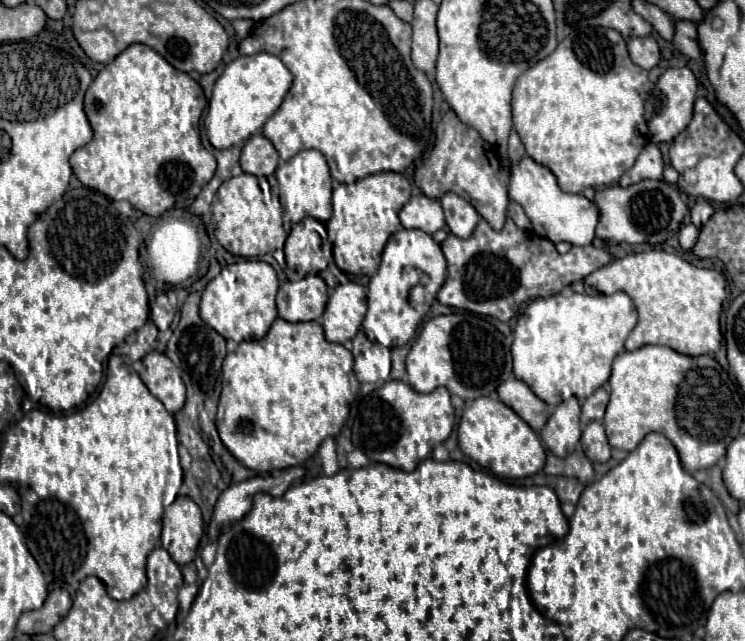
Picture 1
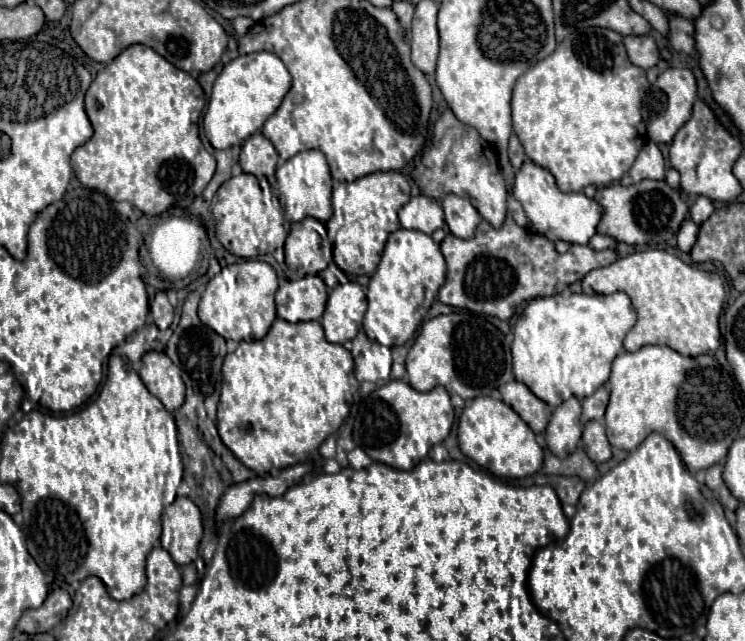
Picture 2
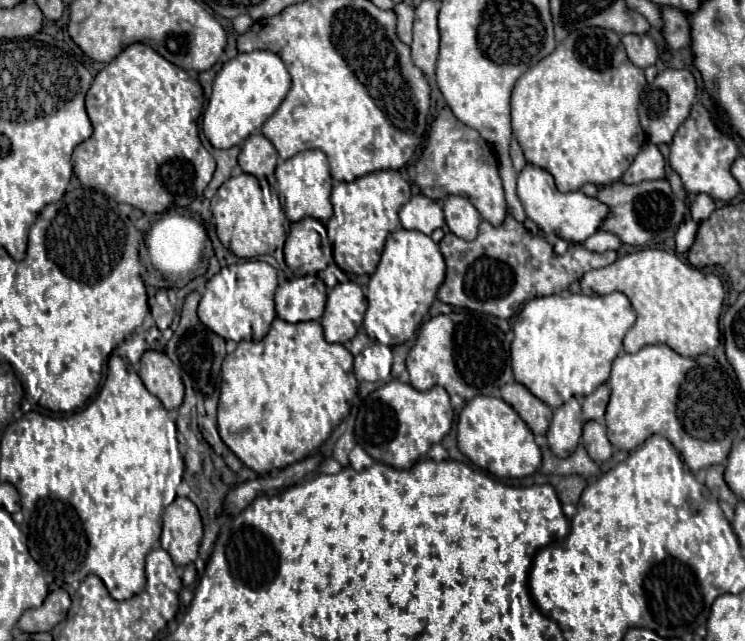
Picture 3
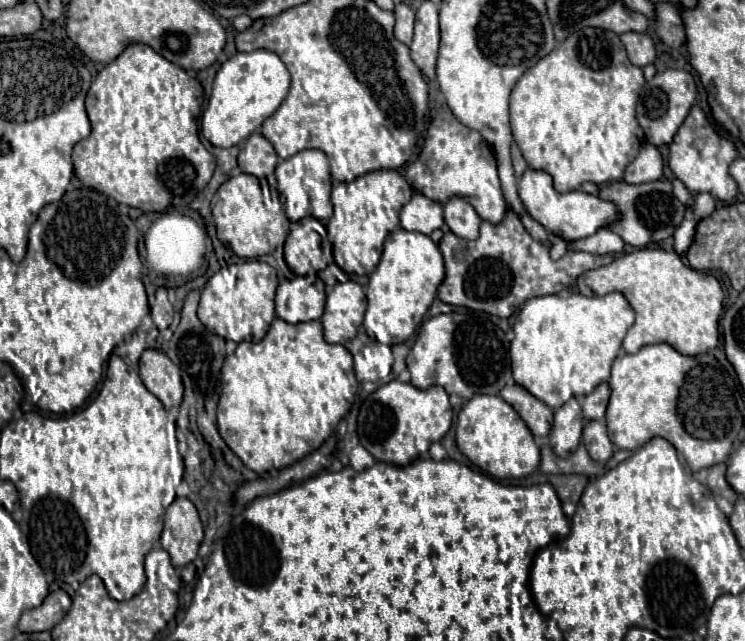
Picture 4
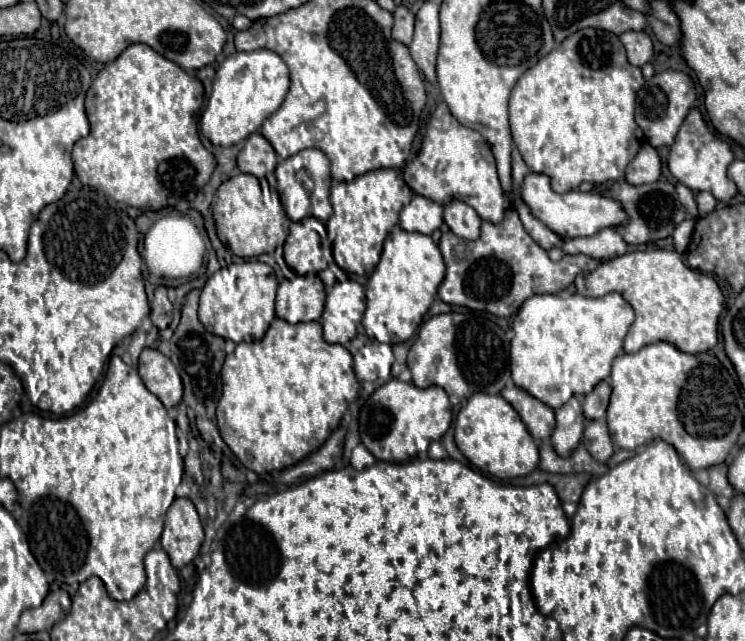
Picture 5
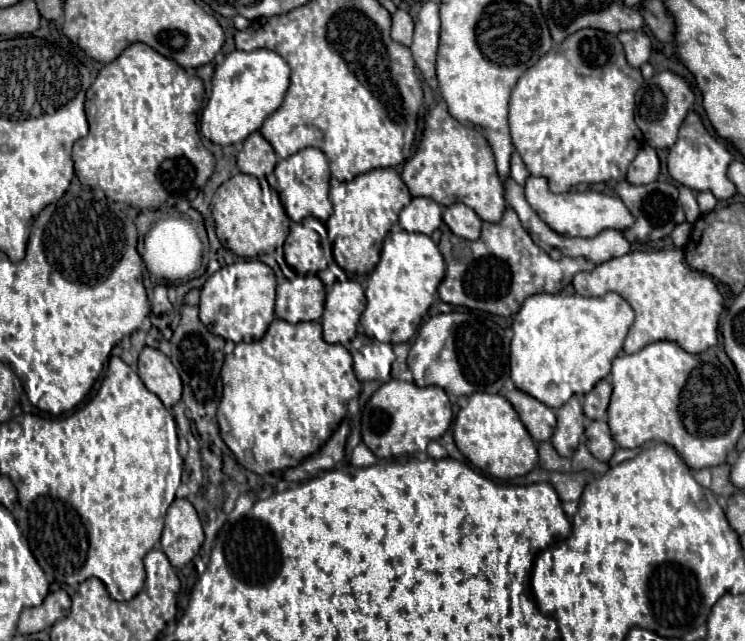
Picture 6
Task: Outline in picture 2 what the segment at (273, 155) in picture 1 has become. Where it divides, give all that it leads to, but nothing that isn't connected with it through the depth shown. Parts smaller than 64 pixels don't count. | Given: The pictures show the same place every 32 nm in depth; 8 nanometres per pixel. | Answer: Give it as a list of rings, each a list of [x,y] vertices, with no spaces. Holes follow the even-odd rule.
[[[260,132],[252,134],[240,152],[240,166],[244,172],[254,174],[256,178],[272,178],[278,164],[278,152],[268,138]]]

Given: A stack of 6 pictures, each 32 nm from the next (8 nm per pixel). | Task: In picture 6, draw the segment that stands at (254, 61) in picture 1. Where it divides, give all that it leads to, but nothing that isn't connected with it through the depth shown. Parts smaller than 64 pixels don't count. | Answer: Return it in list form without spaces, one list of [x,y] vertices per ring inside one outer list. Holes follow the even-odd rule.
[[[258,48],[252,52],[230,52],[226,60],[214,70],[212,94],[200,116],[200,132],[220,146],[232,146],[242,142],[248,134],[256,132],[262,122],[280,106],[288,90],[288,80],[288,62],[268,48]]]

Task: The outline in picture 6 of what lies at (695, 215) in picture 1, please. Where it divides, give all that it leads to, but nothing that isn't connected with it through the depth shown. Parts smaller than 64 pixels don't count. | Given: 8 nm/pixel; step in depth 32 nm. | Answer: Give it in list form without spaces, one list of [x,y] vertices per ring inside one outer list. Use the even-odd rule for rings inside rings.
[[[700,192],[700,194],[696,196],[696,200],[698,200],[698,204],[700,204],[702,214],[710,212],[710,210],[716,206],[716,196],[712,196],[712,192]]]

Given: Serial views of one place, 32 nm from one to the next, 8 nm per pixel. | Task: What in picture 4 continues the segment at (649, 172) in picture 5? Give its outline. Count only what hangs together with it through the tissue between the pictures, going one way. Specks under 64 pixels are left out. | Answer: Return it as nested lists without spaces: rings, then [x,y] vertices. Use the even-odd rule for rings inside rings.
[[[644,144],[638,152],[638,156],[628,164],[624,182],[628,184],[644,184],[644,182],[654,182],[662,176],[662,158],[656,146]]]

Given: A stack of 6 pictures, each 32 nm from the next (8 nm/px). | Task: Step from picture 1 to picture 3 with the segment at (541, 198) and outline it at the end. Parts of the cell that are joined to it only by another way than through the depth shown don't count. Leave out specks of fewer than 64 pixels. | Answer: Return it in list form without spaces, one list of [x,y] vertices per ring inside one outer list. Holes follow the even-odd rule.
[[[526,164],[526,168],[518,176],[518,198],[524,204],[526,216],[534,220],[548,238],[562,238],[570,244],[584,242],[588,236],[592,236],[600,224],[604,222],[604,216],[608,216],[608,208],[600,204],[600,200],[586,196],[584,192],[558,192],[554,186],[554,178],[532,164]]]

